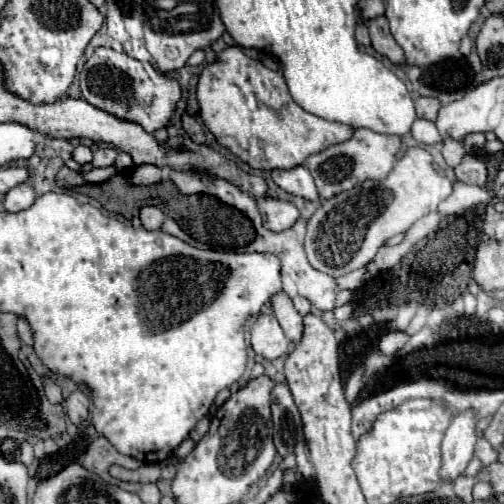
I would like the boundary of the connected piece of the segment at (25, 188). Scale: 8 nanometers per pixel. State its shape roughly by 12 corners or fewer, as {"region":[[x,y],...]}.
{"region":[[25,182],[7,192],[3,206],[19,212],[35,202],[33,184]]}

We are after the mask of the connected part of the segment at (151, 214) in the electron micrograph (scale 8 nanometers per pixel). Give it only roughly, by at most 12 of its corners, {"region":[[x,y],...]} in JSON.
{"region":[[155,206],[141,208],[141,222],[147,230],[159,230],[165,216]]}

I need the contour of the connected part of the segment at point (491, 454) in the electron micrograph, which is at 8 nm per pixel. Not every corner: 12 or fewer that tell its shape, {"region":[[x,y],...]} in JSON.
{"region":[[485,438],[477,440],[475,456],[483,466],[497,460],[497,452]]}

